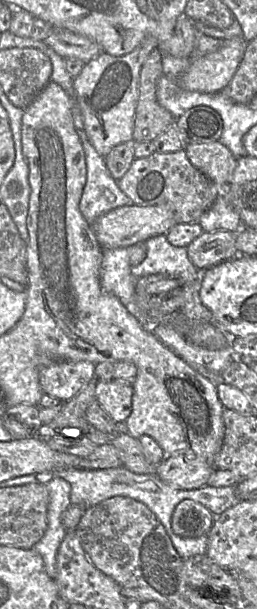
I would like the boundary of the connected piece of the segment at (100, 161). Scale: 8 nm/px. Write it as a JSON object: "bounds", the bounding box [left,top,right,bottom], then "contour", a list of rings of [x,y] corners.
{"bounds":[73,105,134,224],"contour":[[[75,105],[73,120],[82,141],[86,158],[87,178],[79,202],[79,210],[89,224],[93,224],[108,211],[134,205],[121,191],[118,181],[109,173],[105,159],[97,153],[85,131],[81,112]]]}

